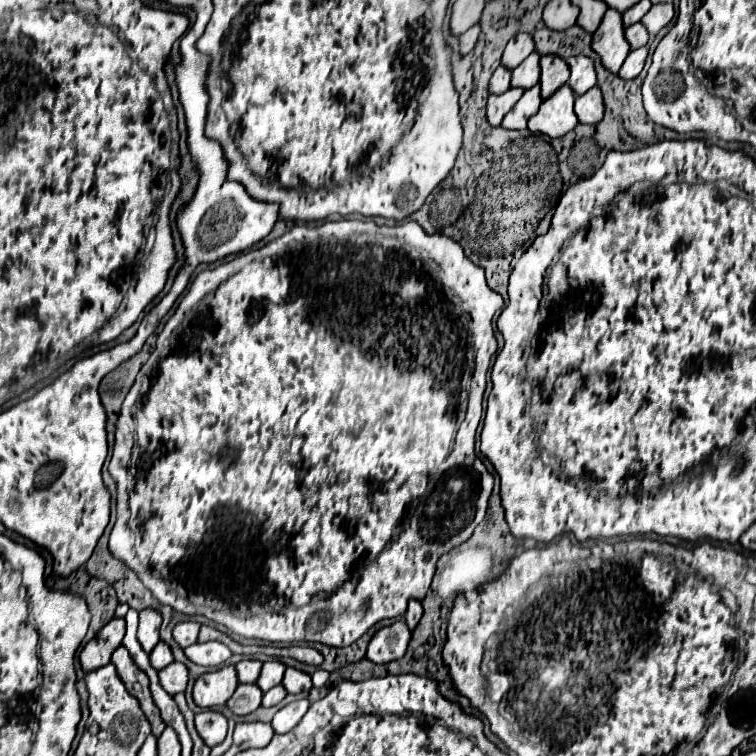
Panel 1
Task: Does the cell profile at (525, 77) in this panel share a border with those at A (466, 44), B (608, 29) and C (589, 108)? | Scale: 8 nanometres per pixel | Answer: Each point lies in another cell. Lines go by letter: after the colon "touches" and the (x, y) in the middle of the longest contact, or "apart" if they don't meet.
A: apart
B: apart
C: apart

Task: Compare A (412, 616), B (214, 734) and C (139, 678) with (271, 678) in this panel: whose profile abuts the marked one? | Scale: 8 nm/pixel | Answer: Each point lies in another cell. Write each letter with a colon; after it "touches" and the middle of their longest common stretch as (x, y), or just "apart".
A: apart
B: apart
C: apart

